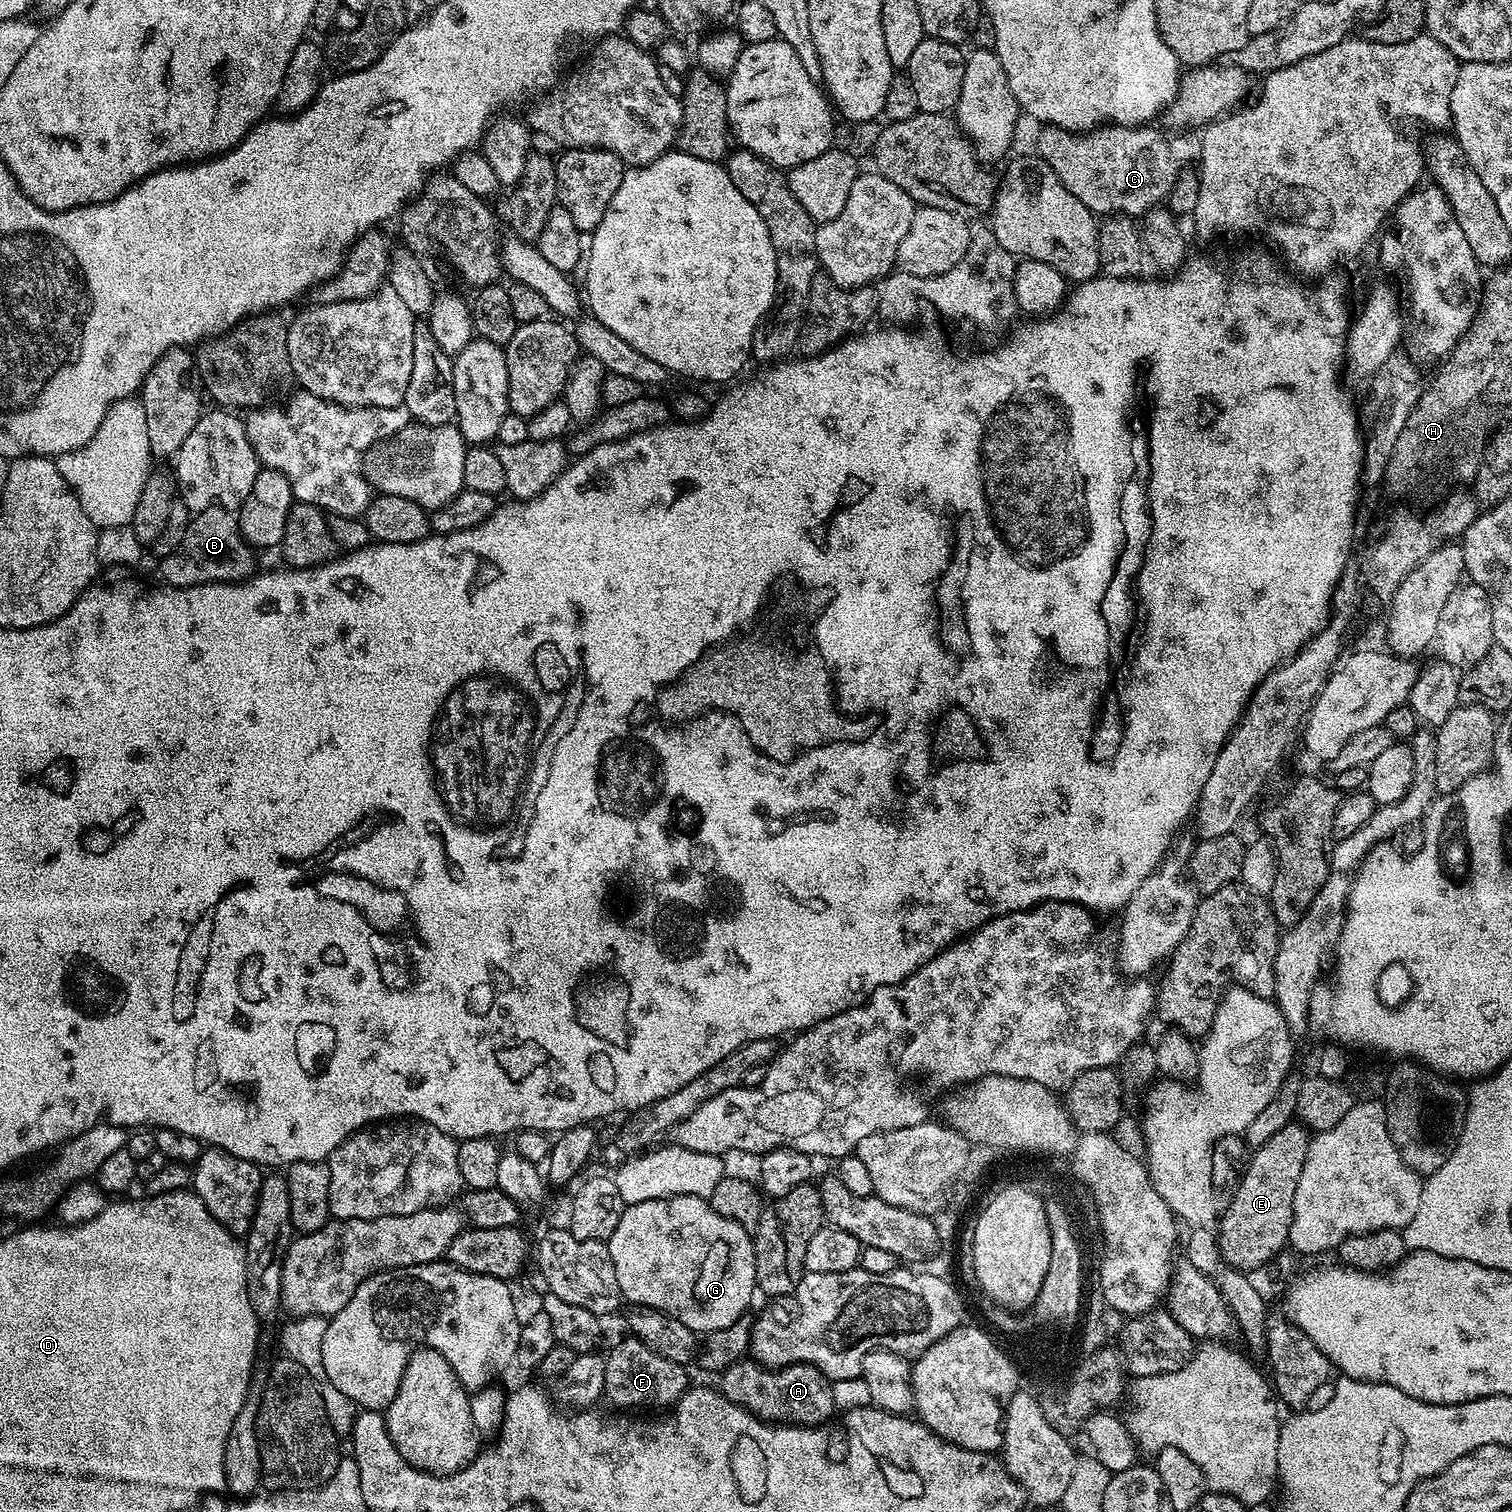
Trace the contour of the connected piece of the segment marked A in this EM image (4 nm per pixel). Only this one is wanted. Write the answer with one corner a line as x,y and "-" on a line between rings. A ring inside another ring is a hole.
745,1358
719,1373
718,1380
719,1391
727,1400
742,1406
759,1420
815,1428
827,1425
831,1421
828,1419
838,1412
832,1393
833,1381
809,1364
791,1364
773,1370

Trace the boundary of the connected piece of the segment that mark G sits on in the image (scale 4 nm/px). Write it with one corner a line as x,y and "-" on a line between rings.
672,1196
663,1200
650,1200
627,1205
624,1213
620,1216
618,1226
614,1234
610,1234
606,1241
610,1250
610,1258
614,1262
614,1274
618,1274
618,1286
620,1295
625,1301
629,1300
629,1305
641,1308
653,1308
663,1312
665,1316
674,1318
682,1322
692,1332
697,1334
707,1334
714,1330
722,1330
734,1322
738,1322
745,1315
744,1312
752,1304
752,1295
757,1295
756,1284
756,1260
755,1245
753,1244
753,1233
747,1228
743,1228
740,1221
732,1219
730,1216
723,1216
719,1210
710,1206
707,1199
698,1196

